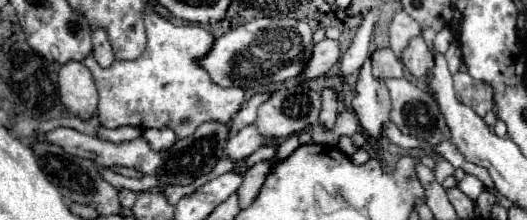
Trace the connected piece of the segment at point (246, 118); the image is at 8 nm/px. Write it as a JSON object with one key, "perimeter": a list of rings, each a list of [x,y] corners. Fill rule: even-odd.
{"perimeter":[[[266,91],[266,93],[256,93],[250,101],[246,101],[246,105],[242,105],[242,109],[236,113],[236,117],[232,119],[232,123],[230,123],[230,135],[234,135],[236,131],[240,131],[242,127],[246,127],[246,125],[250,125],[250,123],[254,123],[256,121],[256,111],[258,111],[258,107],[270,97],[270,93],[272,91]]]}

